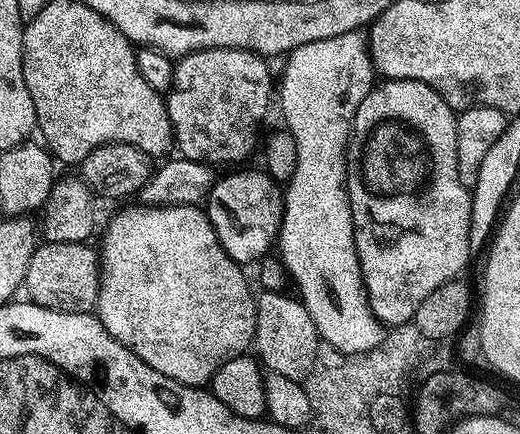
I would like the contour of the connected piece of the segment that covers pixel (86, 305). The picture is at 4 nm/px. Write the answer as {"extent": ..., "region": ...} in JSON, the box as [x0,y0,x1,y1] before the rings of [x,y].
{"extent":[24,241,100,313],"region":[[[46,241],[35,248],[32,259],[28,259],[28,271],[24,282],[24,293],[40,307],[65,313],[94,313],[98,304],[98,279],[100,257],[93,244],[52,243]]]}

